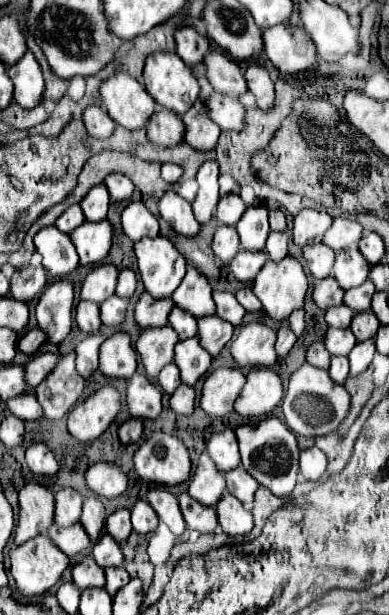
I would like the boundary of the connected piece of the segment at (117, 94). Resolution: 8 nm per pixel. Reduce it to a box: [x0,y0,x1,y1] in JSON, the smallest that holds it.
[99,73,155,129]

